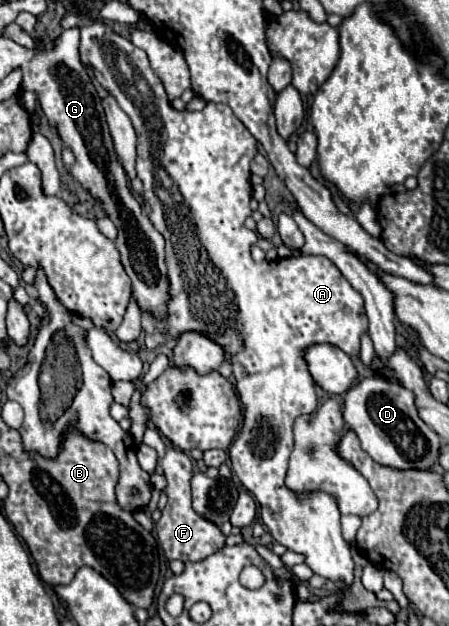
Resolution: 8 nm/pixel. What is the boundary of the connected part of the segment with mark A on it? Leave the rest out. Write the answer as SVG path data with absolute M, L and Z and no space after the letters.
M95 22L87 28L81 28L81 46L79 46L79 52L81 52L81 62L85 66L89 66L93 72L95 72L95 78L99 80L99 84L117 98L119 106L127 112L127 116L131 118L133 126L135 126L135 132L139 136L139 144L137 144L137 176L139 180L143 182L143 206L145 206L145 212L151 220L151 224L163 234L165 238L165 264L167 264L167 280L169 280L169 302L167 302L167 316L165 318L157 318L149 312L143 312L143 320L141 320L141 326L143 326L143 332L145 332L145 346L149 350L161 346L165 340L171 340L171 338L177 338L185 332L201 332L201 334L207 334L207 338L211 338L215 344L219 344L223 350L225 350L225 358L231 362L233 366L233 374L235 374L235 388L237 388L237 394L239 394L239 400L241 400L241 406L243 406L243 428L237 436L237 440L231 444L229 448L229 460L231 460L231 470L237 474L237 478L241 480L241 484L245 486L247 492L251 492L251 496L255 498L255 502L259 504L259 514L261 514L261 522L265 524L265 528L271 532L271 536L275 538L275 542L279 542L281 546L285 546L287 550L293 550L297 554L305 554L305 564L319 576L327 578L327 580L341 580L347 588L353 584L353 558L351 558L351 548L349 544L343 540L341 536L341 524L339 524L339 508L337 508L337 502L333 496L325 494L325 492L317 492L317 494L295 494L291 492L287 486L285 486L285 472L287 472L287 462L289 462L289 456L291 456L291 450L293 450L293 424L295 424L295 418L299 414L305 414L305 412L313 412L317 408L317 392L315 392L315 382L307 370L307 362L303 358L303 352L307 346L311 344L333 344L337 348L341 348L343 352L347 352L349 356L359 356L359 350L361 350L361 334L367 332L367 316L365 316L365 310L363 310L363 298L361 294L343 278L343 274L339 274L337 266L323 258L323 256L291 256L291 258L277 258L269 264L255 264L249 250L251 246L257 242L257 236L255 232L247 230L243 226L243 220L247 216L251 216L251 208L249 208L249 200L251 200L251 184L249 184L249 164L253 160L253 156L259 152L257 148L257 140L253 138L253 134L245 128L245 124L233 114L233 110L227 106L227 104L217 104L217 102L207 102L207 106L201 110L201 112L177 112L175 108L171 108L167 96L165 96L165 88L161 84L161 80L157 78L157 74L153 74L149 62L147 62L147 54L143 54L143 50L139 50L137 46L133 46L129 40L125 40L123 36L117 36L117 32L113 32L107 24L101 24L101 22Z

